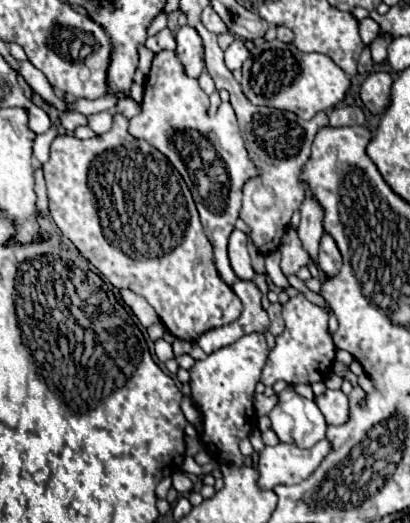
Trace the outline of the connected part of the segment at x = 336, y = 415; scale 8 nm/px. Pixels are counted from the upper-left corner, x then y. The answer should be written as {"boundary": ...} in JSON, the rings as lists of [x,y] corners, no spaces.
{"boundary":[[[327,390],[325,394],[317,396],[315,402],[321,408],[327,424],[343,424],[347,420],[347,396],[341,390]]]}

